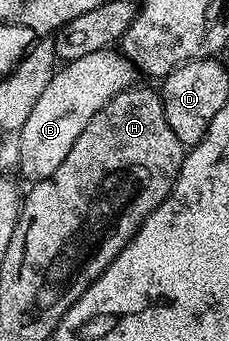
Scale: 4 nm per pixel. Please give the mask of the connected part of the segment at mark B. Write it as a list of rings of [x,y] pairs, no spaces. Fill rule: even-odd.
[[[117,50],[86,54],[84,58],[62,63],[54,71],[47,90],[43,90],[39,102],[35,102],[35,110],[31,110],[27,122],[23,122],[17,140],[19,165],[29,182],[51,178],[51,174],[59,170],[59,162],[67,158],[71,146],[75,146],[75,138],[87,130],[87,122],[91,122],[111,98],[134,87],[133,76],[133,65]]]

